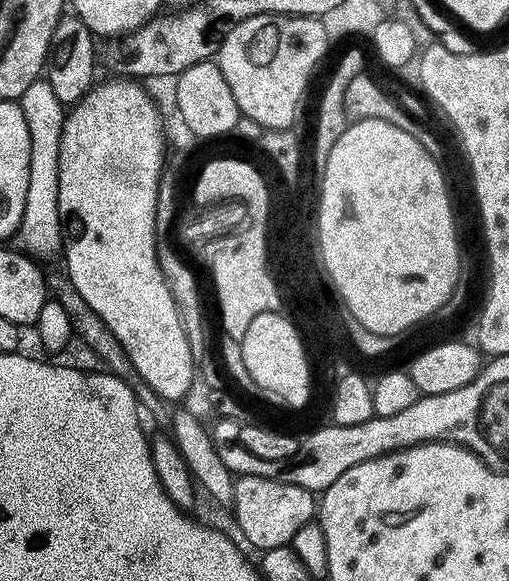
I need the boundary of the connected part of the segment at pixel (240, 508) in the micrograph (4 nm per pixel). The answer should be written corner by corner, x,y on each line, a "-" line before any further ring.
243,474
234,479
233,510
238,530
246,537
245,545
255,546
255,551
261,552
291,545
296,532
300,532
304,524
315,521
316,494
280,478

